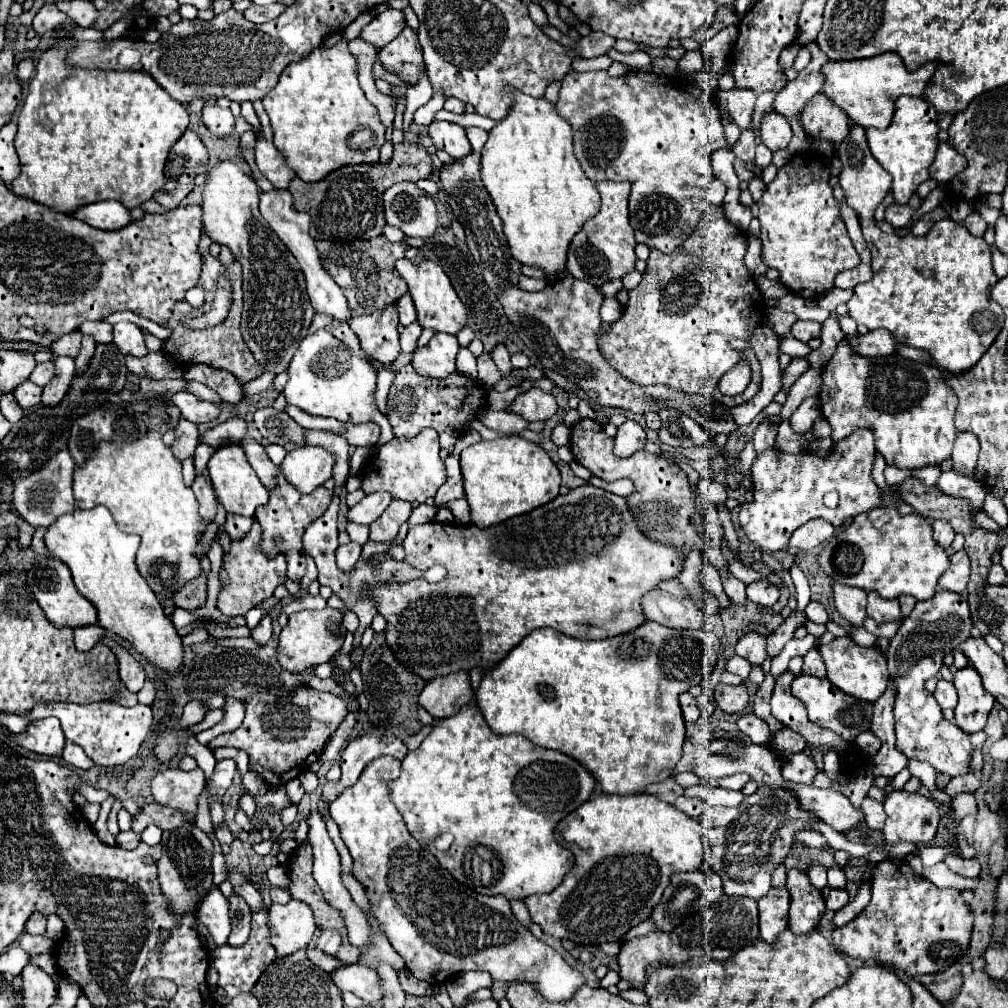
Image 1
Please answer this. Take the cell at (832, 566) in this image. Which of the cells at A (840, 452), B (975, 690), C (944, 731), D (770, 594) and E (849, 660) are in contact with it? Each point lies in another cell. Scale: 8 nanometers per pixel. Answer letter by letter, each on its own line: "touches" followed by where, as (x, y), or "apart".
A: touches (858, 514)
B: apart
C: touches (929, 599)
D: apart
E: apart

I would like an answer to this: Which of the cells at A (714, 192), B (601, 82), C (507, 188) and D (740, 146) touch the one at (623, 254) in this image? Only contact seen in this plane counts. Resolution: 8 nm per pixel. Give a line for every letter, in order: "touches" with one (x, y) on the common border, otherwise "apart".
A: apart
B: touches (628, 203)
C: touches (584, 224)
D: apart

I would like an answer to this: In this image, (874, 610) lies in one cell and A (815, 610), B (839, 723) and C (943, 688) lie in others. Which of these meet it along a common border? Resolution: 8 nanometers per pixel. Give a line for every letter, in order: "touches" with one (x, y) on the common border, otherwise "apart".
A: apart
B: apart
C: apart

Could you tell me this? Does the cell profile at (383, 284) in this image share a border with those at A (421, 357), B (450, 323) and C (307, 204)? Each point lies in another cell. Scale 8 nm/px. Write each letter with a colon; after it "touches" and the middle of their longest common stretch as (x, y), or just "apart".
A: apart
B: touches (405, 282)
C: touches (348, 242)

